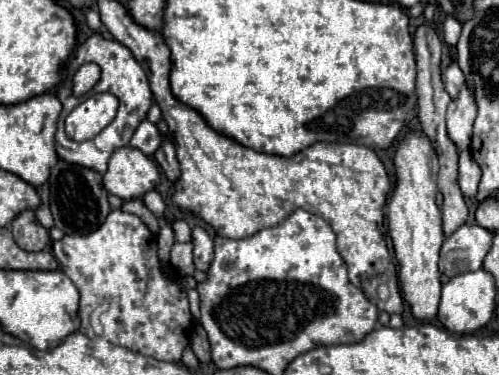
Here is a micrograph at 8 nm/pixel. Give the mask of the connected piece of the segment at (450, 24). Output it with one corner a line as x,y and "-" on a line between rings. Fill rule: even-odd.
447,17
445,25
443,25
443,41
445,45
449,47
449,57
451,61
455,61
455,45
459,41
459,35
461,35
461,23
457,23
457,19
453,17

